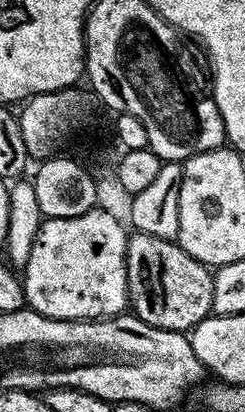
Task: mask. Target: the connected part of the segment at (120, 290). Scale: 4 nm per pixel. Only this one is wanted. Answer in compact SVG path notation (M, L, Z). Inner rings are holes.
M94 208L83 216L70 218L45 218L35 242L31 244L31 256L27 256L27 264L23 268L26 307L48 318L72 322L116 318L126 313L129 306L126 252L126 227L103 210Z

